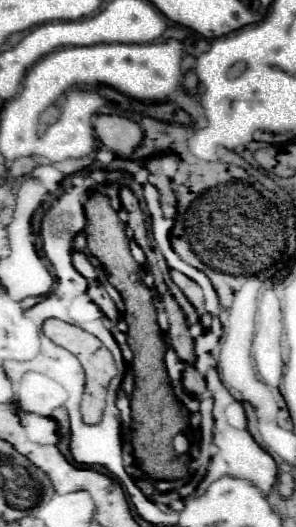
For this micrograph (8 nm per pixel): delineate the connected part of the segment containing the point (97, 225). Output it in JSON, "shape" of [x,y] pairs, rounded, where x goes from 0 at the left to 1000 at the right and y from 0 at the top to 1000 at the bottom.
{"shape":[[[318,362],[297,381],[284,385],[291,400],[291,419],[297,427],[284,431],[291,454],[297,454],[297,472],[311,484],[338,491],[351,503],[351,514],[365,522],[372,541],[412,560],[426,575],[419,590],[419,609],[432,613],[432,655],[453,666],[453,746],[446,746],[446,848],[453,863],[480,875],[480,890],[493,894],[500,905],[520,909],[608,909],[628,905],[635,898],[635,863],[601,863],[588,856],[581,833],[601,818],[635,814],[635,776],[595,757],[581,727],[568,719],[561,689],[554,689],[554,670],[561,670],[561,651],[554,651],[554,632],[527,609],[527,583],[520,583],[520,560],[480,533],[480,507],[459,499],[459,491],[439,484],[432,469],[432,450],[426,450],[426,427],[399,416],[399,400],[378,393],[372,374]]]}

